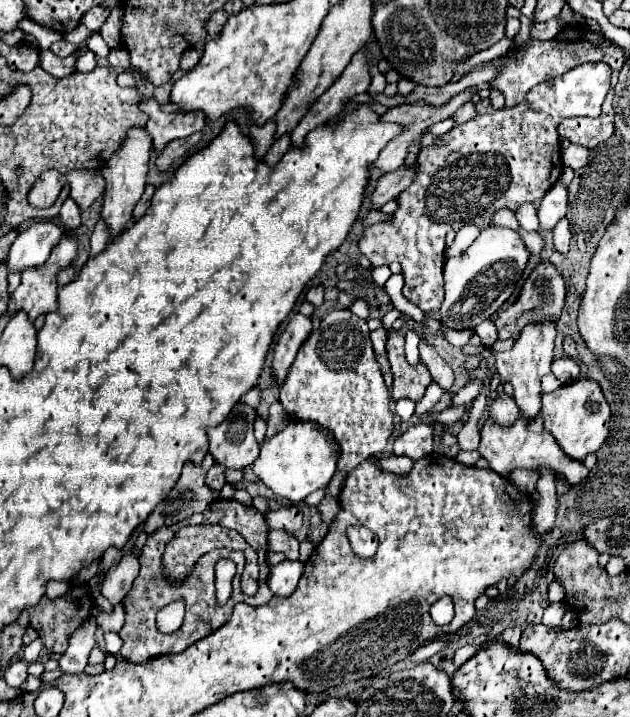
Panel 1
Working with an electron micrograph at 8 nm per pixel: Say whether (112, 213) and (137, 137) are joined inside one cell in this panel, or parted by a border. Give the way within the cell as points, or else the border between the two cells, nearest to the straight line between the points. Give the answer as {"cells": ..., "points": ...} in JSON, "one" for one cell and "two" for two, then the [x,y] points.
{"cells":"one","points":[[116,187]]}

